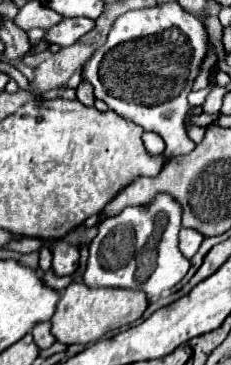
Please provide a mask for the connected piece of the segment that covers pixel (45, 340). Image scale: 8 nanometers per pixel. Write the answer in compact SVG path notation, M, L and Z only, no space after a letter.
M41 322L41 324L37 324L37 326L31 330L31 334L33 334L33 340L35 340L35 344L37 344L39 348L49 348L49 346L55 344L55 336L51 334L51 322Z

